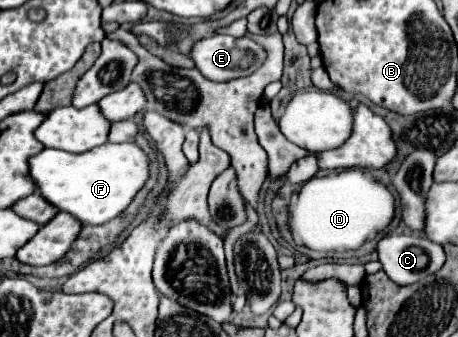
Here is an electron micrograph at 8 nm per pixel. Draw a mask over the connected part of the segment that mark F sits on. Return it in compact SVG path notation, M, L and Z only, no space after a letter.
M102 144L82 154L44 148L28 162L36 192L60 212L74 214L82 224L104 224L116 218L148 176L146 154L136 144Z

